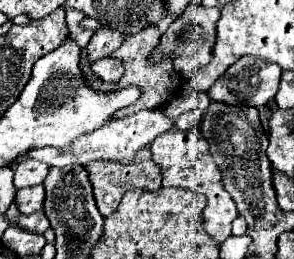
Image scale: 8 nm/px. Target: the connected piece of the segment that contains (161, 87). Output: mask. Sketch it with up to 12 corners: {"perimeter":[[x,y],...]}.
{"perimeter":[[161,31],[127,35],[111,55],[125,67],[119,87],[141,97],[113,118],[163,107],[181,87],[167,55],[151,63]]}

